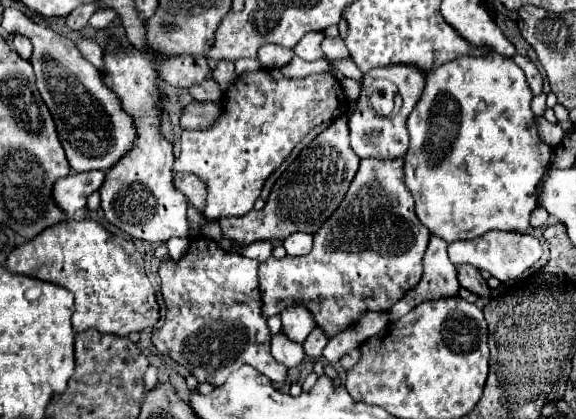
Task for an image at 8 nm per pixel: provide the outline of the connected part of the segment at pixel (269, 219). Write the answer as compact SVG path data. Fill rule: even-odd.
M341 116L329 128L325 128L307 148L303 148L299 156L285 168L285 172L273 184L263 210L251 210L241 218L219 220L223 232L219 246L225 252L233 252L235 246L247 246L257 240L285 240L293 232L315 234L345 198L357 168L359 158L349 146L347 118Z

